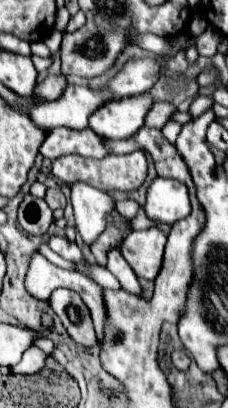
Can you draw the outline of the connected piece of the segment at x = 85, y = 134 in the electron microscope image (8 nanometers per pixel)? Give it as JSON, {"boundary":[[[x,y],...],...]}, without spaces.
{"boundary":[[[58,127],[48,131],[40,153],[48,159],[56,159],[60,155],[82,155],[82,157],[92,157],[92,159],[102,159],[110,153],[108,141],[102,139],[100,135],[94,135],[90,127],[82,131],[70,131],[68,127]]]}

